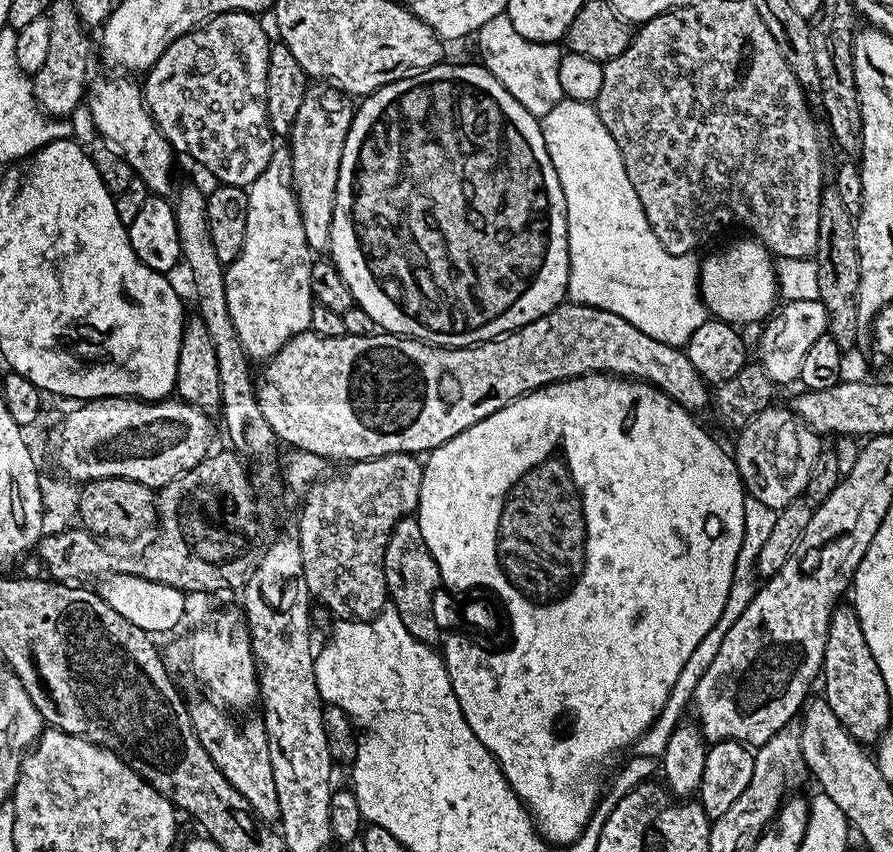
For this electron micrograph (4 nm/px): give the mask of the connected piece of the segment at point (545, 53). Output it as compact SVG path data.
M508 14L496 15L486 22L476 33L478 39L479 59L483 67L492 76L502 82L506 90L514 96L537 119L542 120L554 106L565 99L562 84L558 77L562 50L557 43L540 44L522 38L518 30L514 29Z

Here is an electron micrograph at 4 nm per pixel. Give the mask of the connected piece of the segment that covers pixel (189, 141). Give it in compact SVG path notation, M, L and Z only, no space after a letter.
M223 12L212 17L211 20L204 21L199 28L192 32L182 34L173 44L165 50L162 58L158 58L155 66L148 69L142 80L142 91L144 94L144 103L148 105L149 112L152 113L153 120L156 121L160 132L168 139L169 144L177 153L185 152L192 160L197 160L206 171L221 184L233 184L242 189L247 189L256 179L262 170L272 160L274 151L274 133L271 125L268 124L267 94L268 94L268 63L270 62L270 50L272 44L268 40L268 32L260 25L261 17L251 12Z

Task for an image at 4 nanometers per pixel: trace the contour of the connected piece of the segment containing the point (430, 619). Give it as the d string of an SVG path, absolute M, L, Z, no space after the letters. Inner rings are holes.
M415 515L401 518L389 534L384 551L384 573L391 607L396 609L398 618L402 618L402 626L424 644L439 645L442 631L432 609L432 595L441 587L440 571L430 554L430 546L426 546L426 538L422 538L422 526Z

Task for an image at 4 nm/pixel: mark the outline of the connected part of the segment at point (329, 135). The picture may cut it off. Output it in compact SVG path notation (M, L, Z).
M316 82L309 87L290 133L291 185L302 214L302 230L306 230L306 242L316 254L327 253L332 247L332 223L342 150L346 146L353 115L353 101L345 93L327 82Z

